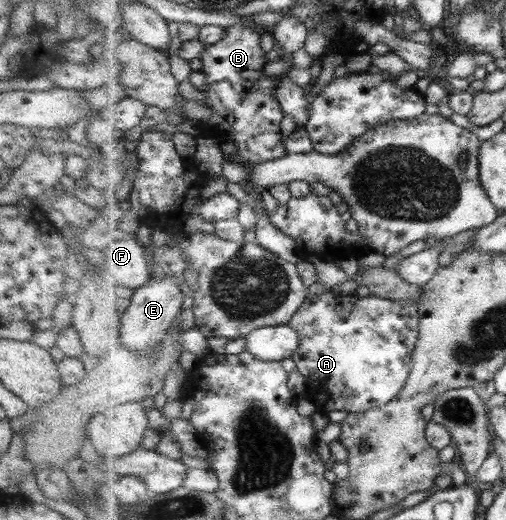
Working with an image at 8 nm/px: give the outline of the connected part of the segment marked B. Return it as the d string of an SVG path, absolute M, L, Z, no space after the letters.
M231 24L227 36L219 43L209 45L203 52L203 68L201 69L209 84L207 84L206 105L213 111L209 120L198 122L202 137L220 138L220 143L231 139L238 147L236 161L250 168L267 161L276 161L287 155L287 145L283 140L282 123L286 117L282 101L278 98L278 89L287 75L267 75L267 60L261 41L264 31L254 25Z

